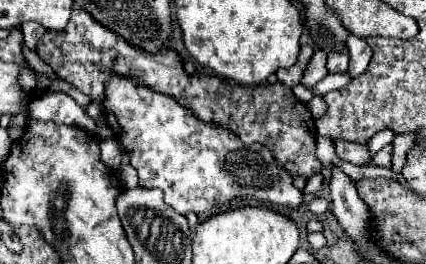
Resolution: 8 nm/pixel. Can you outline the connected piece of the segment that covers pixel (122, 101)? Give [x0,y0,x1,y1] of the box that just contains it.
[103,76,303,216]

